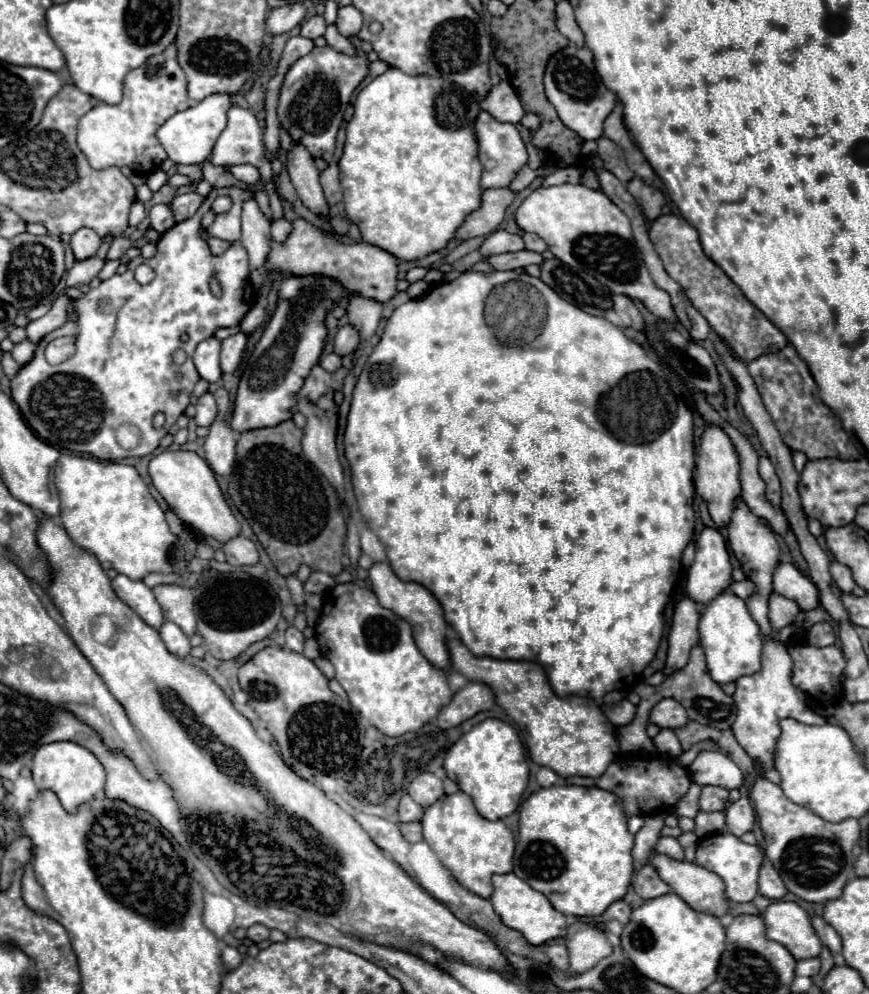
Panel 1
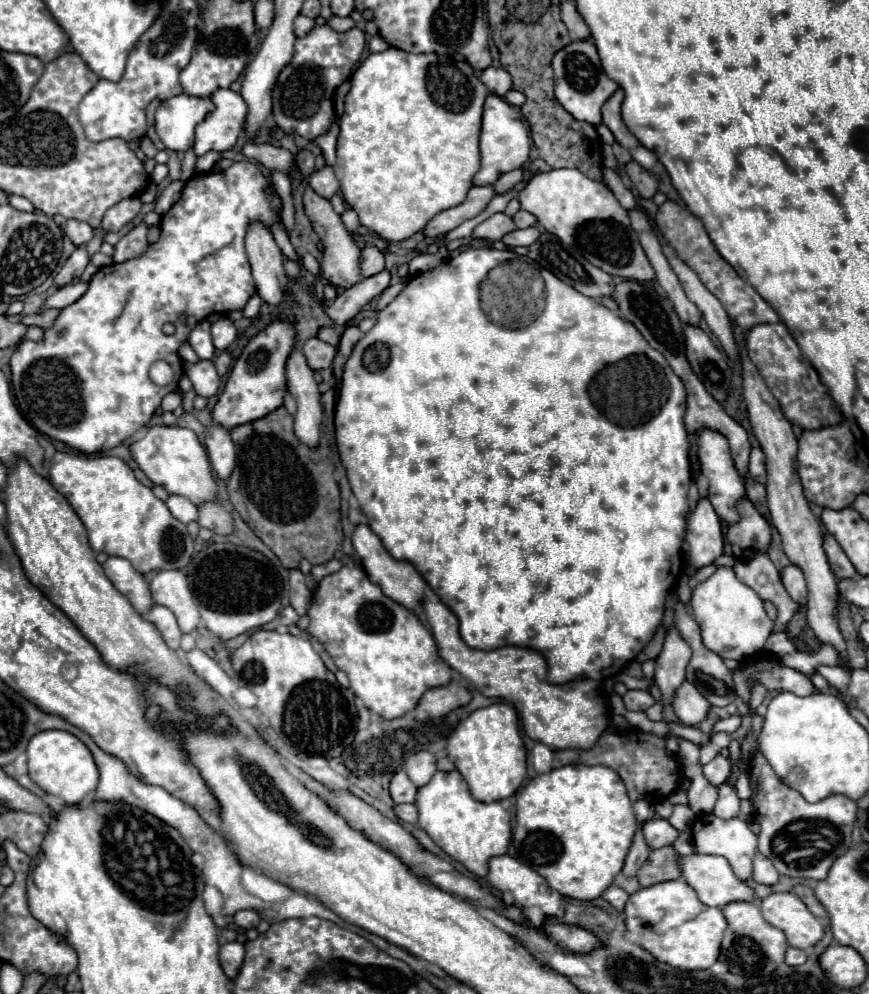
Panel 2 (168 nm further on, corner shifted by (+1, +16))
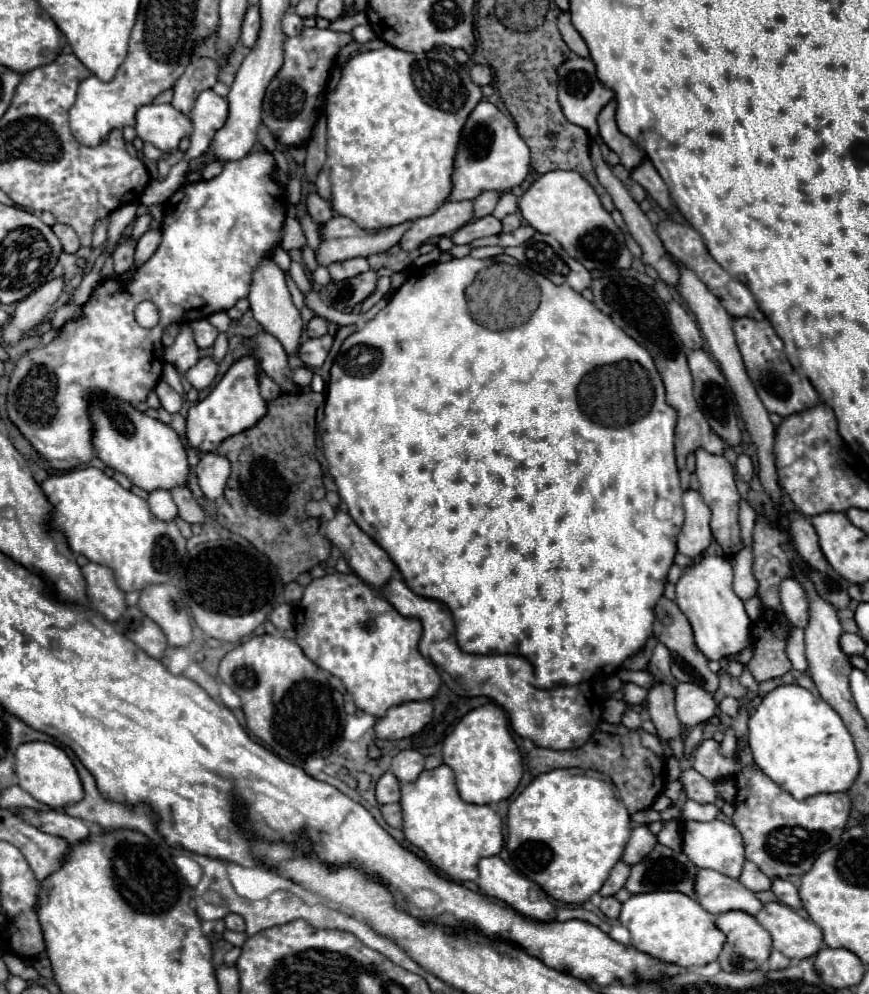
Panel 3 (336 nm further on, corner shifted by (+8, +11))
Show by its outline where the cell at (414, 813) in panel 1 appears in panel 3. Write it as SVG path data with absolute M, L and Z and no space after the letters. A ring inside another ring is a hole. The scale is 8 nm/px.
M387 771L387 773L377 781L375 797L377 797L377 803L379 803L379 805L397 803L397 801L399 801L399 797L401 797L401 785L399 785L397 777L393 777L391 771Z

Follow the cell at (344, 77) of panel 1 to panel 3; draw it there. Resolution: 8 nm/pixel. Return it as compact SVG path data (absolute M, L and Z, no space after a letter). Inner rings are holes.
M303 27L295 37L285 37L283 41L283 67L271 79L265 99L263 99L263 125L269 127L273 137L285 145L303 145L311 137L311 129L321 111L321 97L327 87L327 77L331 65L341 47L351 43L349 33L339 33L319 27Z

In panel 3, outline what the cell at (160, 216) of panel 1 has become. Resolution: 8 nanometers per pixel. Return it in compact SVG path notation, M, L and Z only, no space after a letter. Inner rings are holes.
M131 203L131 205L123 205L121 209L115 209L113 213L109 213L109 217L107 217L107 245L111 249L123 237L127 225L135 221L135 211L137 211L137 205Z

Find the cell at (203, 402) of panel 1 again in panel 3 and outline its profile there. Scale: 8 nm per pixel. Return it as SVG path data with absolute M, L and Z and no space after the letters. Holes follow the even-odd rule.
M207 355L207 357L199 359L197 365L191 367L191 369L185 373L185 377L189 379L189 383L191 383L195 389L201 391L201 389L205 389L205 387L209 387L209 385L213 383L213 379L215 379L215 375L217 375L217 369L219 369L219 363L217 363L211 355Z

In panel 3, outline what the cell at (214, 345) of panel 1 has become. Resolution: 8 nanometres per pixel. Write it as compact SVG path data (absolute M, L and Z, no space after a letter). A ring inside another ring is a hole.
M183 325L175 343L171 347L165 347L163 359L175 365L179 371L187 371L199 361L199 347L193 341L193 333L189 333L189 325Z

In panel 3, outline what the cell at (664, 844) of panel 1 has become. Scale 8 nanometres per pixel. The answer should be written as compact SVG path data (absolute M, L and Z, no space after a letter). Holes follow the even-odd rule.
M645 825L635 827L633 833L631 833L631 839L629 839L627 847L625 847L623 861L627 865L635 865L637 861L643 861L653 851L655 845L657 845L657 837Z

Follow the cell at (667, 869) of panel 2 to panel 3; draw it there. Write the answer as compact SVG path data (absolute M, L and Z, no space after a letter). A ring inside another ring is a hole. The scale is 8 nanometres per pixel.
M657 845L649 857L631 867L625 889L629 893L679 891L695 897L697 871L699 867L693 865L685 853L675 853L665 845Z

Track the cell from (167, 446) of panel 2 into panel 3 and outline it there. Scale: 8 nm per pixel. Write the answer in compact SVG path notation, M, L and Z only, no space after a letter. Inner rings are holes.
M95 391L89 399L89 421L93 429L93 449L95 455L113 471L119 471L131 479L133 485L155 491L155 489L171 489L173 485L185 485L189 475L187 453L179 435L159 419L153 419L141 413L137 407Z

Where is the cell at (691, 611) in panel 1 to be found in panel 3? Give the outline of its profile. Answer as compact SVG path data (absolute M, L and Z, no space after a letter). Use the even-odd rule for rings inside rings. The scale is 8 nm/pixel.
M657 683L653 689L649 689L649 717L657 729L657 737L663 743L669 743L675 739L681 731L681 723L675 713L675 691L673 687L665 683Z

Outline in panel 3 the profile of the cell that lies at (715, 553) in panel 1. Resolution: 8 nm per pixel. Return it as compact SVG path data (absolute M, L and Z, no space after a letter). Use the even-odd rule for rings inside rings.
M687 489L683 493L683 509L685 509L685 523L677 537L677 549L695 559L699 557L711 543L713 535L709 529L709 507L703 503L703 497L699 491Z

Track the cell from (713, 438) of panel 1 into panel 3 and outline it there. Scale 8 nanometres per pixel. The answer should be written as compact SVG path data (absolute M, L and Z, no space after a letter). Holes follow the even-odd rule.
M699 449L695 453L697 459L697 469L695 475L699 479L699 493L703 495L703 501L709 505L711 509L711 531L715 541L721 545L721 549L725 551L725 557L733 557L735 553L739 553L743 549L743 541L741 541L741 533L739 533L739 521L737 521L737 513L739 513L739 491L735 485L735 473L733 467L729 465L729 461L723 455L711 455L703 449Z

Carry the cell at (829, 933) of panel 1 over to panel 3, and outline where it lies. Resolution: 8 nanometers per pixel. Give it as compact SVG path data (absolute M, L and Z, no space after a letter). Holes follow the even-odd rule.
M773 879L773 885L771 885L771 891L775 893L775 897L793 907L793 909L801 909L801 899L799 899L799 893L797 893L797 887L789 881L789 879Z

